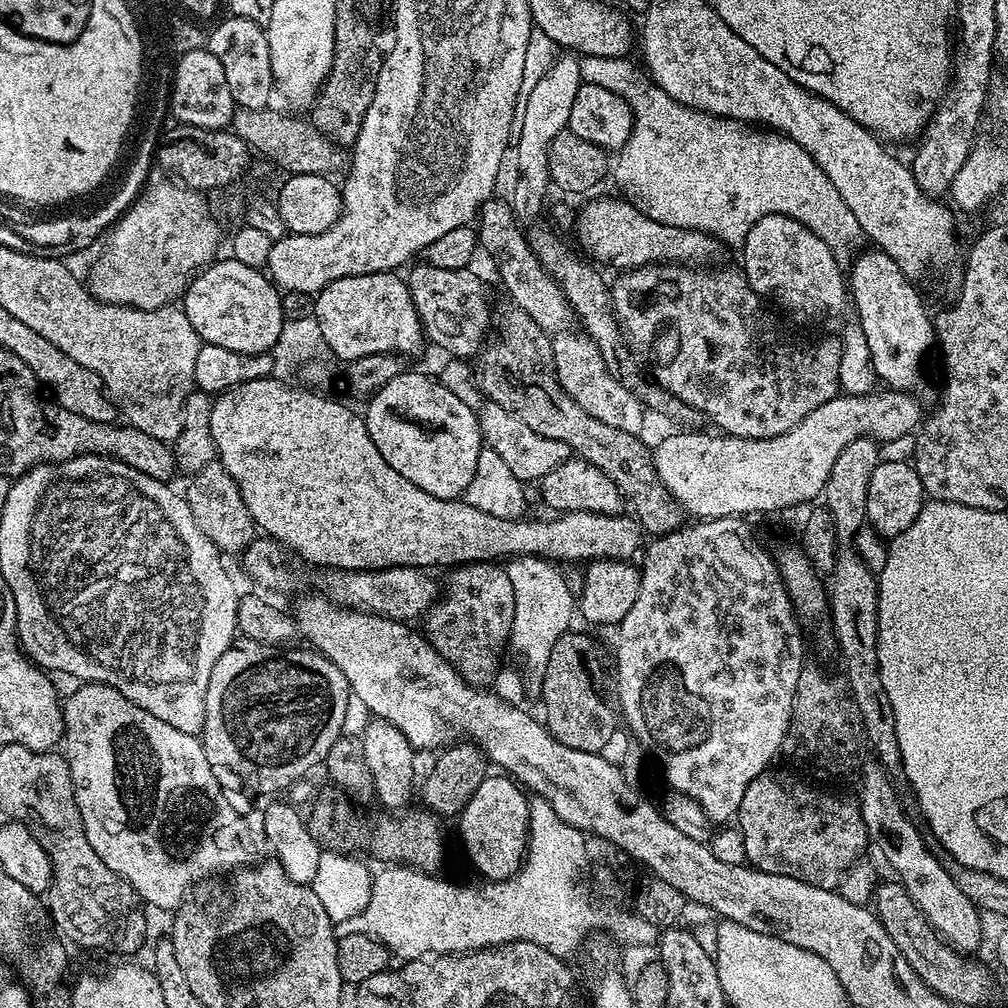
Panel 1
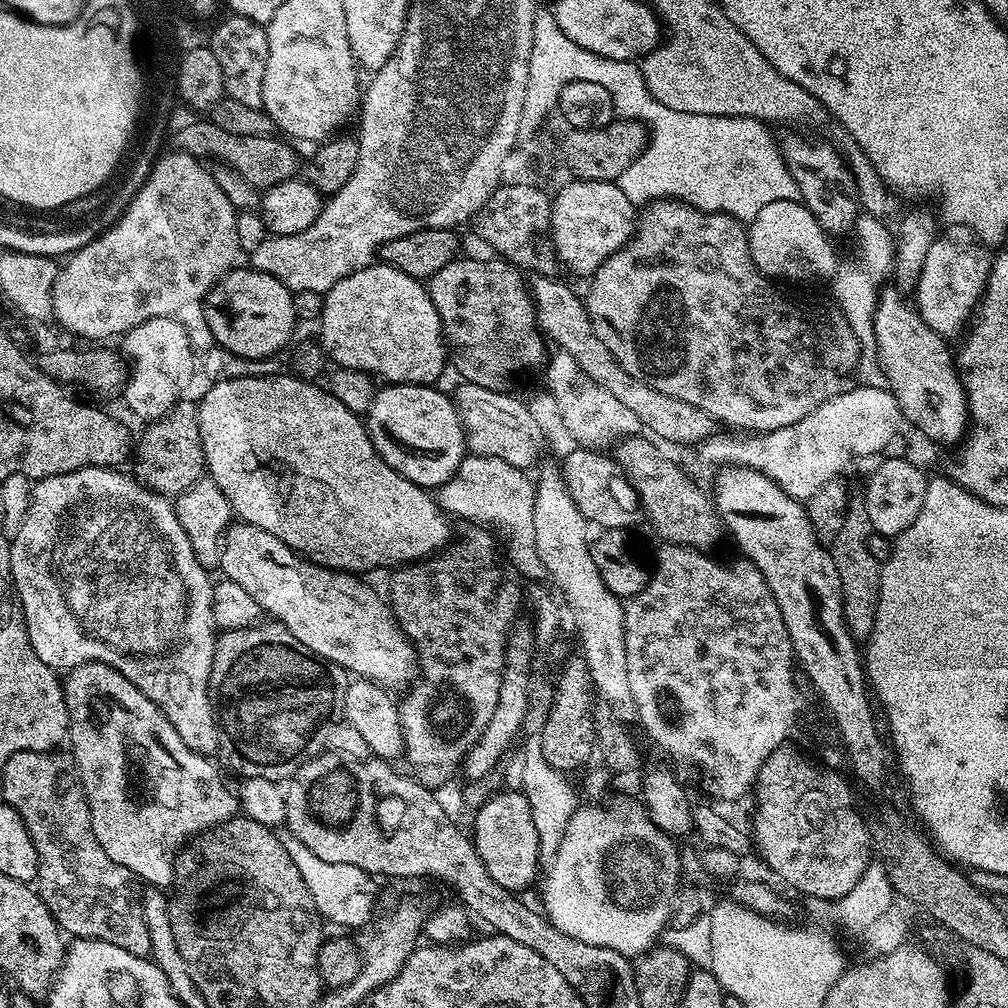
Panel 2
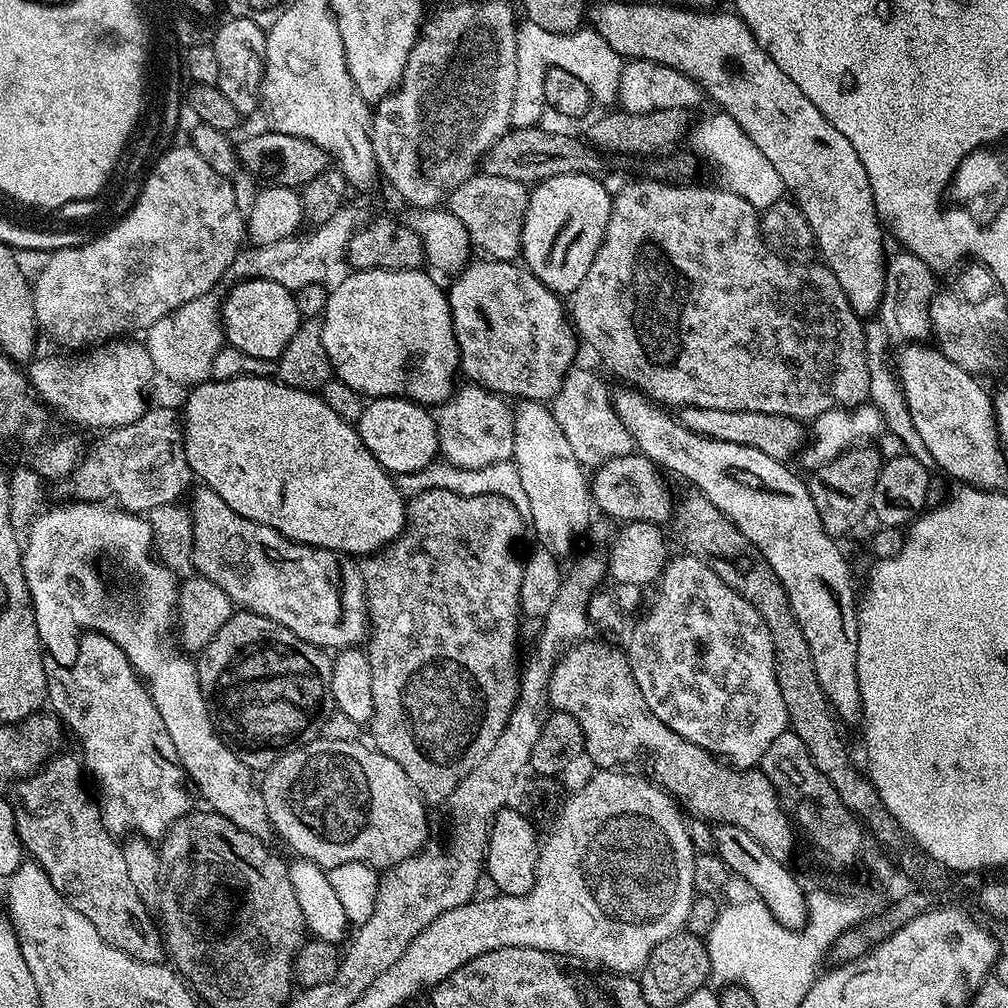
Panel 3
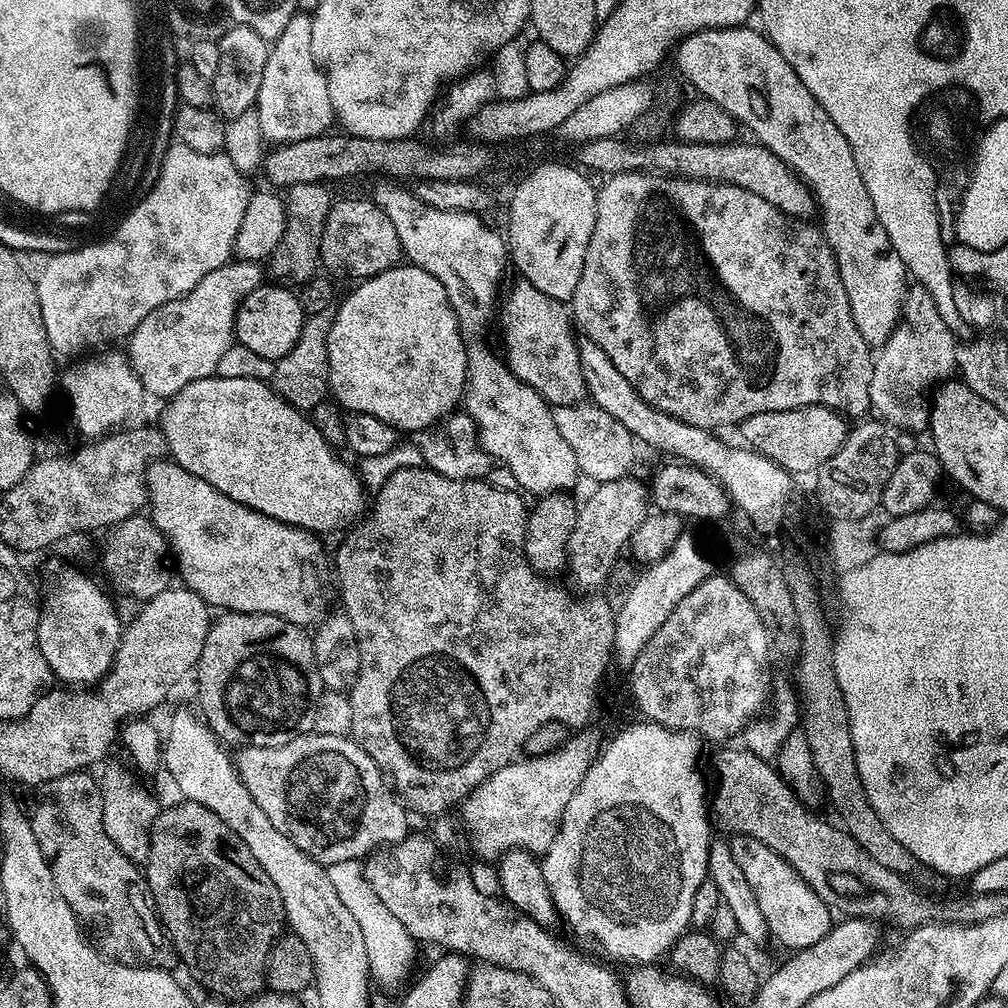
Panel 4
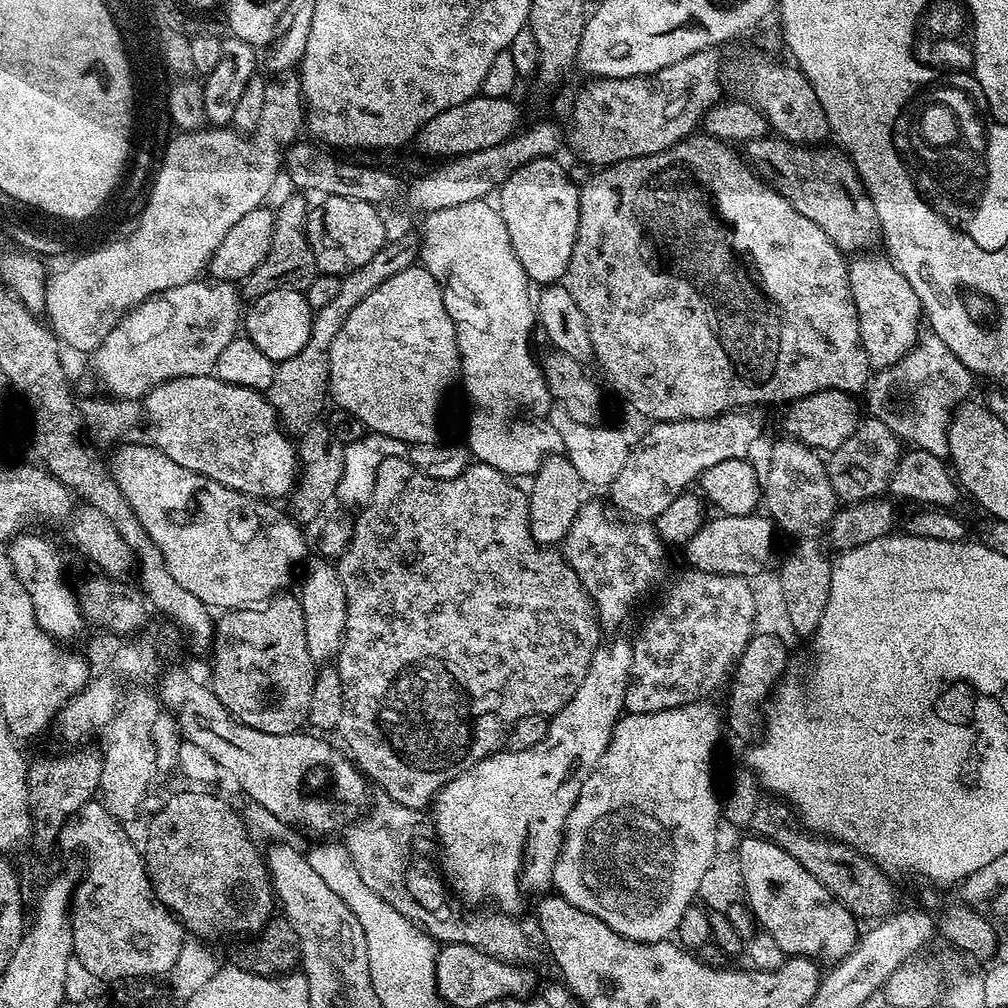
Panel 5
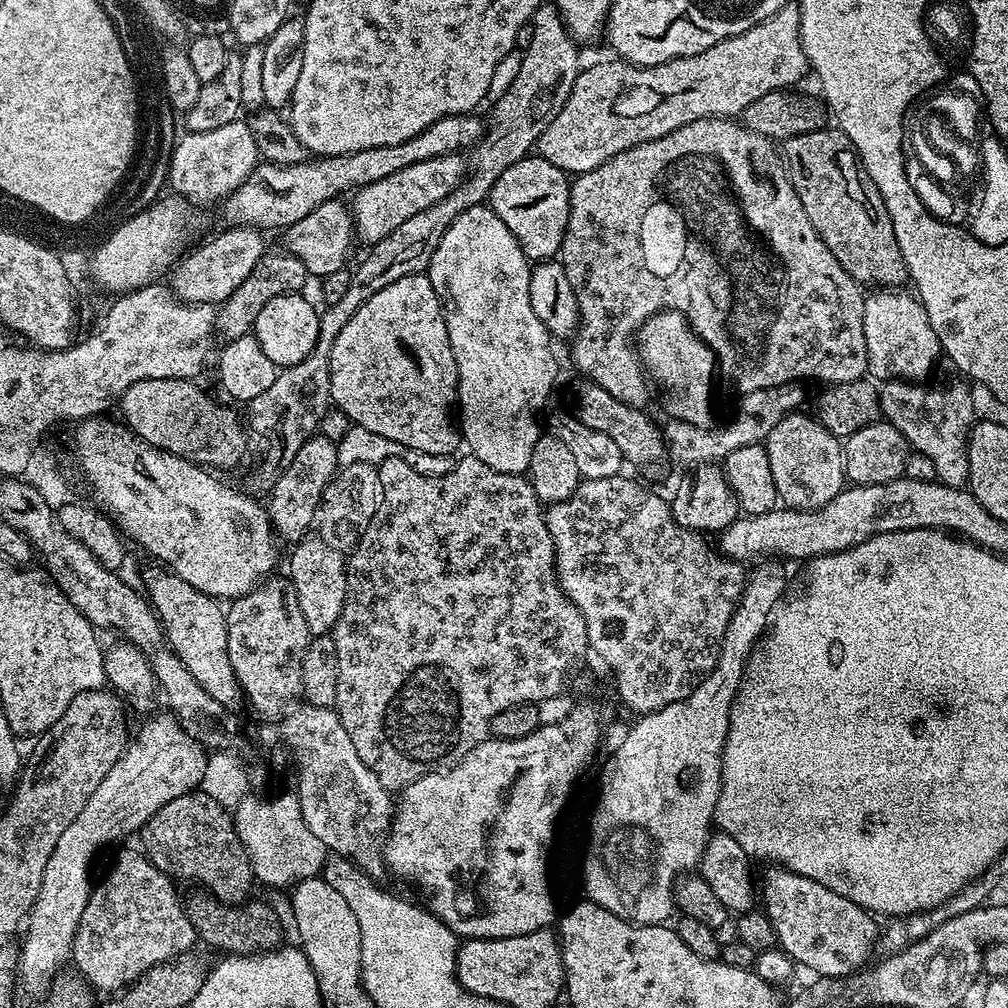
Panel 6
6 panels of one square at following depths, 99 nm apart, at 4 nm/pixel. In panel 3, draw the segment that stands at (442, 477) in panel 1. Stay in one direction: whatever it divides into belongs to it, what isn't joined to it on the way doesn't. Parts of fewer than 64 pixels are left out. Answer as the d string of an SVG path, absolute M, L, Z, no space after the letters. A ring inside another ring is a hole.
M378 396L365 403L362 418L354 422L354 427L366 450L378 458L389 474L421 471L433 464L440 450L436 416L428 412L431 411L425 405L405 400L403 396Z

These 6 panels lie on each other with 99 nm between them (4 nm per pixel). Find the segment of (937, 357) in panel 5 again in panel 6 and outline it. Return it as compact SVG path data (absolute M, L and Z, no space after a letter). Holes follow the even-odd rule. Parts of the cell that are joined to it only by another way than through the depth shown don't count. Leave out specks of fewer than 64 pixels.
M963 379L960 380L946 385L945 388L938 389L936 393L927 392L924 386L916 382L888 382L879 389L880 410L883 419L887 423L893 424L907 438L908 447L913 453L930 458L930 462L934 462L936 480L948 488L964 488L968 482L966 429L973 423L974 417L972 417L972 396L968 393L967 388L969 385Z

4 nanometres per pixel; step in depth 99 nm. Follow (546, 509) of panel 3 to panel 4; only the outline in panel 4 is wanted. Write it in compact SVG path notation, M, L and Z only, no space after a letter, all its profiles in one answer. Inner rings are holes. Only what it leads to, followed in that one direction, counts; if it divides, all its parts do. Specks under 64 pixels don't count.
M469 343L467 349L468 382L463 403L468 404L468 412L472 415L471 423L478 437L479 447L483 448L493 461L508 467L525 493L533 492L534 497L541 498L549 493L571 490L570 488L576 484L576 476L579 477L581 471L574 458L574 450L570 450L566 438L562 438L561 432L558 431L556 413L552 405L545 402L533 388L526 386L517 376L514 376L503 359L497 353L495 356L486 345Z

